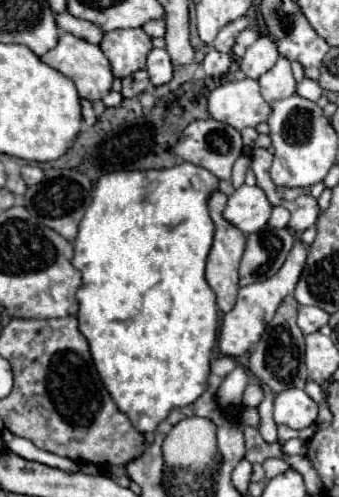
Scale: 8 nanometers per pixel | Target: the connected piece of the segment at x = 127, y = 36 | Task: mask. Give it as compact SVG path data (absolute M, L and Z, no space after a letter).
M141 28L105 32L99 46L111 62L111 72L117 78L125 78L137 70L143 70L147 54L153 48L151 38L143 34Z

